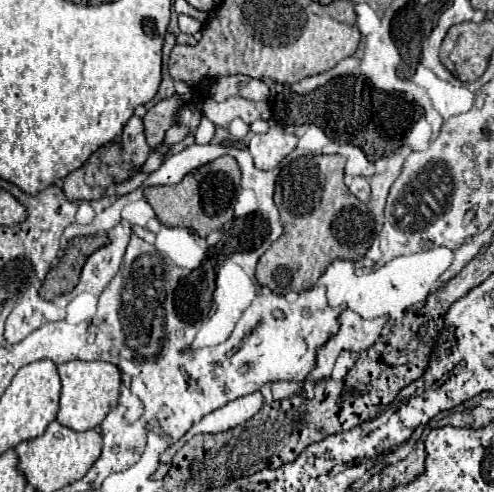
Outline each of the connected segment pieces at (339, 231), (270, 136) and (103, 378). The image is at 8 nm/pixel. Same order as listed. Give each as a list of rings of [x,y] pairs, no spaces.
[[[302,156],[292,160],[280,172],[284,182],[284,202],[280,220],[284,226],[282,238],[274,242],[260,258],[256,280],[274,294],[302,292],[312,288],[316,280],[334,260],[356,262],[364,258],[376,230],[374,218],[344,184],[344,156]]]
[[[270,118],[270,128],[266,134],[252,134],[248,142],[248,150],[254,158],[254,166],[260,170],[276,168],[294,148],[298,138],[294,134],[286,134],[284,126]]]
[[[74,360],[74,362],[60,364],[58,374],[62,380],[62,392],[60,392],[60,410],[56,420],[62,426],[74,432],[84,432],[100,426],[106,414],[116,408],[120,396],[120,370],[114,364]]]

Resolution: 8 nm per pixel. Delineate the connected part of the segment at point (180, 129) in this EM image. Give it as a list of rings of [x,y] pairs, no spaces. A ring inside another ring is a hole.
[[[174,124],[174,126],[172,126],[168,132],[166,132],[166,138],[164,138],[164,142],[166,142],[166,144],[176,144],[176,142],[184,140],[188,134],[190,134],[190,130],[188,130],[186,126]]]

